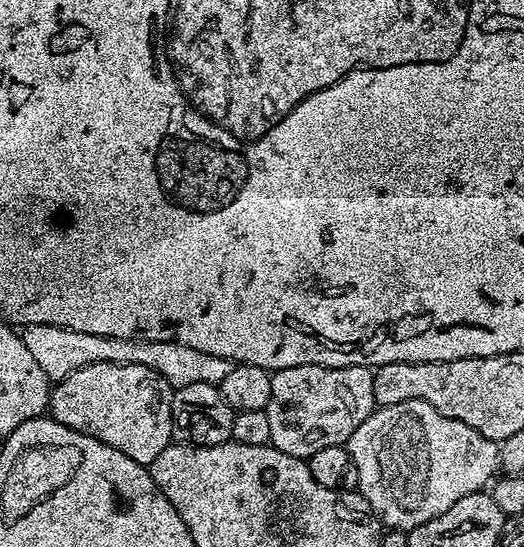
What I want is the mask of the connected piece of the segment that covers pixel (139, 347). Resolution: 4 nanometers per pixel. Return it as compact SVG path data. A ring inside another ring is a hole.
M48 323L28 325L21 330L24 347L36 358L36 364L51 382L57 383L63 377L80 371L92 363L116 363L117 365L143 365L159 373L174 389L188 387L188 383L208 383L221 386L224 375L232 362L220 355L204 355L196 347L184 347L175 341L137 341L104 335L88 335L85 331L72 331L68 327L52 327Z

